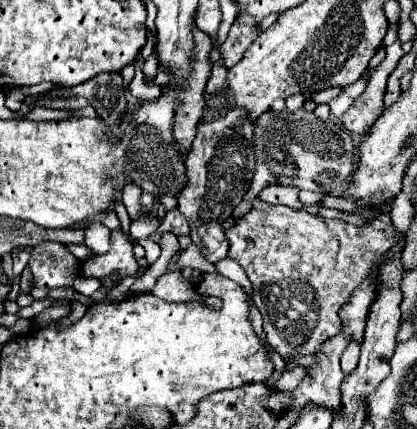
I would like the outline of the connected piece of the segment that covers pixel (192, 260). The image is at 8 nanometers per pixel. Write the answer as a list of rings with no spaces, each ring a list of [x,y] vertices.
[[[193,244],[183,251],[179,258],[178,265],[179,269],[189,267],[198,269],[201,272],[217,273],[215,266],[207,261],[200,249]]]

